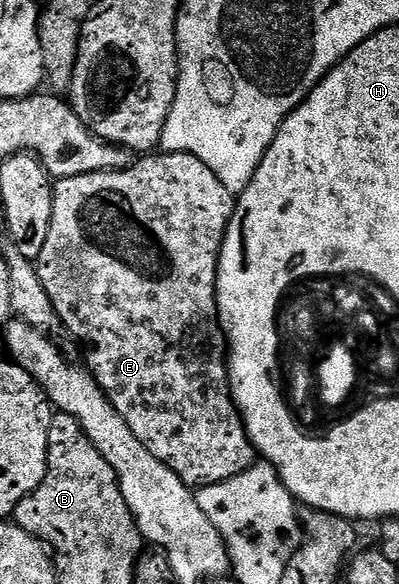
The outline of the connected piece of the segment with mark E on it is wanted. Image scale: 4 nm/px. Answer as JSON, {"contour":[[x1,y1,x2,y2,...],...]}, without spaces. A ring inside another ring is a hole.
{"contour":[[164,151,148,153,137,159,140,159,137,163,136,160,129,162,128,167,121,171,103,171,55,180,50,233,46,233,46,245,42,245,42,253,34,260,34,266,42,281,42,289,46,289,46,297,50,297,56,316,60,319,60,327,68,330,88,350,87,370,91,371,112,407,118,409,122,421,130,425,130,433,134,433,134,437,138,437,138,441,142,441,142,445,146,445,146,449,150,449,150,453,154,453,162,465,174,469,187,487,199,489,218,485,250,469,258,459,255,445,248,440,240,410,232,400,232,385,228,382,228,340,224,337,216,304,220,250,224,244,224,231,236,208,236,199,230,189,226,189,226,185,214,177,210,168,202,165,202,161,190,153]]}

